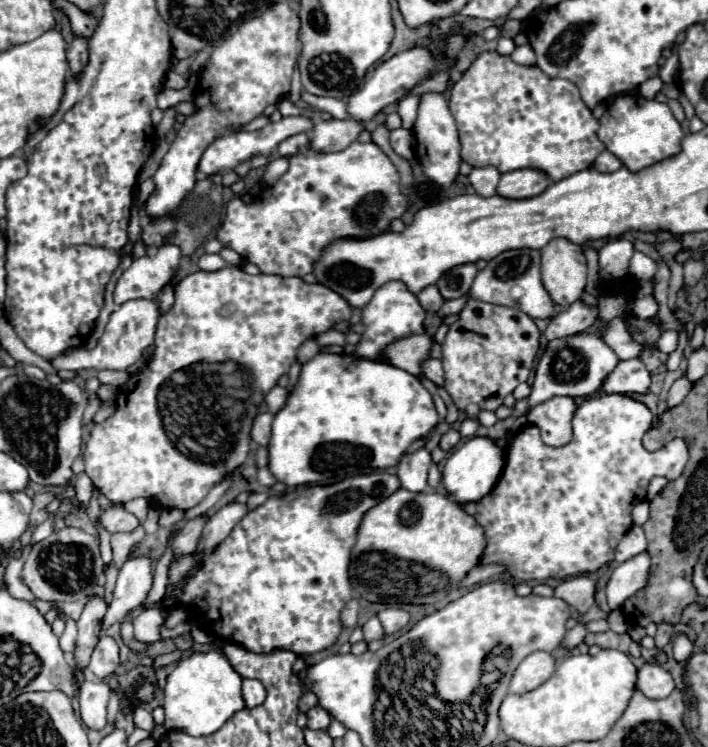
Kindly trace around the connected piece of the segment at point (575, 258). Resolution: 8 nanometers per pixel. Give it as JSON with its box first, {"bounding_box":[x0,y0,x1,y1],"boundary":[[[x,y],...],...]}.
{"bounding_box":[542,238,586,306],"boundary":[[[556,238],[542,248],[542,282],[550,298],[560,306],[570,306],[582,296],[586,286],[586,258],[582,246]]]}

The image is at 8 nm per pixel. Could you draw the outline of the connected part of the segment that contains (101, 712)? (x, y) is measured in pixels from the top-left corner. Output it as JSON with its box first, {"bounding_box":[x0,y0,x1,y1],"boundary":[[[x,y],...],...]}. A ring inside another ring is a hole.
{"bounding_box":[80,680,112,730],"boundary":[[[84,680],[80,684],[80,716],[88,728],[100,730],[106,724],[106,706],[110,692],[112,690],[104,680]]]}

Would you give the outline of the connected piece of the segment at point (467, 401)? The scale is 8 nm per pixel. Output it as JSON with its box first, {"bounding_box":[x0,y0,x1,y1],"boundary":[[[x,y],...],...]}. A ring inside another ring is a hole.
{"bounding_box":[442,298,538,418],"boundary":[[[470,298],[442,342],[444,388],[458,410],[468,418],[476,418],[482,408],[496,410],[506,394],[528,380],[538,352],[538,338],[538,326],[522,310]]]}

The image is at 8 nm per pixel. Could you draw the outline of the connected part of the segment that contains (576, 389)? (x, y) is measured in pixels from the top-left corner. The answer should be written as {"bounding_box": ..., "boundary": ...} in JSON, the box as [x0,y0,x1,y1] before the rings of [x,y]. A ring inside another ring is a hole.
{"bounding_box":[528,332,618,408],"boundary":[[[580,332],[572,336],[564,336],[560,340],[550,340],[544,354],[536,366],[536,378],[532,384],[532,392],[528,396],[530,408],[546,402],[554,396],[570,396],[570,398],[590,398],[600,394],[606,378],[618,364],[618,356],[614,350],[604,342],[600,334]]]}

